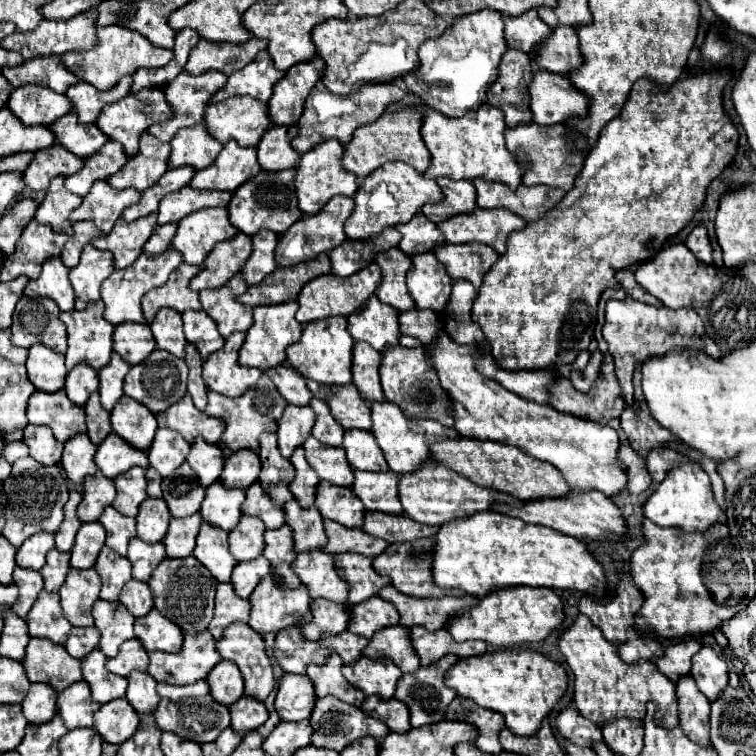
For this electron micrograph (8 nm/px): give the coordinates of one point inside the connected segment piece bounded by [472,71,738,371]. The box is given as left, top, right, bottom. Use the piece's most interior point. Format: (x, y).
(647, 174)

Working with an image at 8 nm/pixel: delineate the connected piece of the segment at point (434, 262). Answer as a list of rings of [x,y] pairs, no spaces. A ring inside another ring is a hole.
[[[432,251],[412,257],[412,267],[406,275],[406,283],[416,307],[432,309],[438,313],[444,311],[452,291],[452,279]]]

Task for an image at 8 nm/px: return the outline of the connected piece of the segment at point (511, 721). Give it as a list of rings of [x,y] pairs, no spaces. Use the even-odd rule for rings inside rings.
[[[502,649],[476,657],[458,659],[446,677],[446,685],[474,703],[494,709],[504,715],[506,727],[516,735],[534,735],[542,719],[552,711],[556,701],[568,687],[568,677],[562,665],[550,661],[542,653],[526,649]]]

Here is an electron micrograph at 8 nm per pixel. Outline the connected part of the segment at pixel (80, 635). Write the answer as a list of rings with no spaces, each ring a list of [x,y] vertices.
[[[74,627],[64,647],[74,659],[84,659],[96,645],[98,645],[98,631],[94,627],[84,627],[84,629]]]

